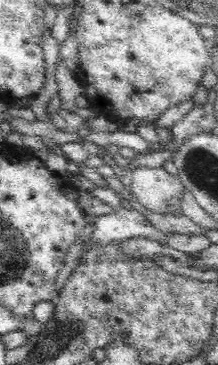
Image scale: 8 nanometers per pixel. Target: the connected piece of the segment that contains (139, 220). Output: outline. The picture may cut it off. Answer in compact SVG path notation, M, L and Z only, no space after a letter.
M119 209L117 212L101 215L94 223L93 237L100 242L145 237L162 245L168 244L169 232L157 229L141 213L135 210Z

